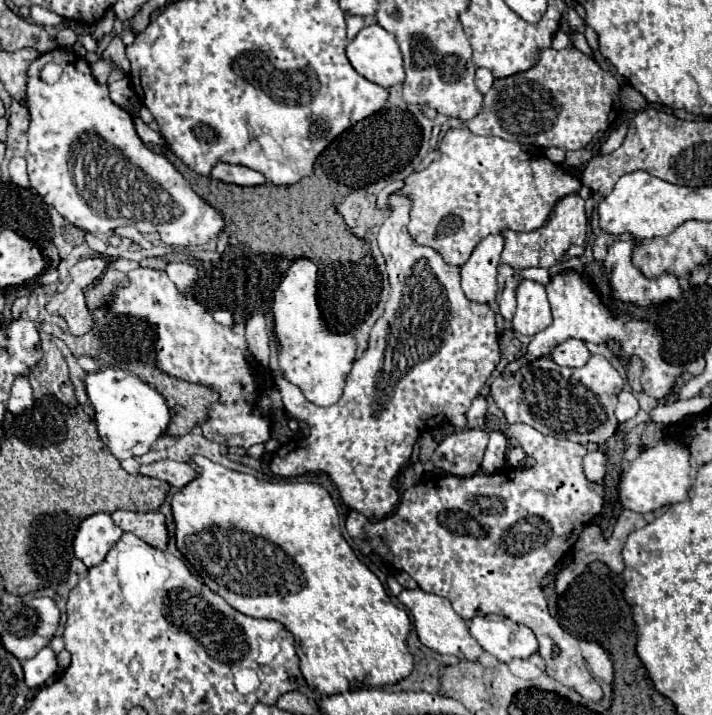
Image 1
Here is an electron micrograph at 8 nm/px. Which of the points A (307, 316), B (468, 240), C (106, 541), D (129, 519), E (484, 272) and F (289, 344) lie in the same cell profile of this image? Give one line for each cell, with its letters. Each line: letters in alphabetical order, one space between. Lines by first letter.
A F
B
C
D
E

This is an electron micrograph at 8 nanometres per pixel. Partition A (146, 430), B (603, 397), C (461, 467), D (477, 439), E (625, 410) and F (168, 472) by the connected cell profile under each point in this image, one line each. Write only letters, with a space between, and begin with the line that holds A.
A
B
C D
E
F

